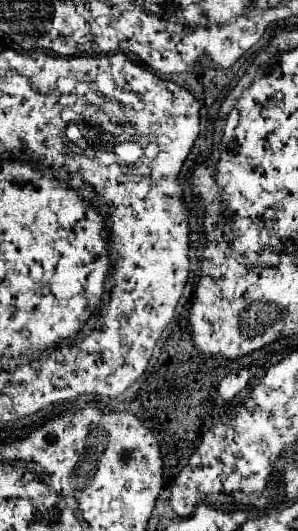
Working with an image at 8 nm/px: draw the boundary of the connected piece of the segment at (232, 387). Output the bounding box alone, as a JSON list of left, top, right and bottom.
[218,369,248,401]

